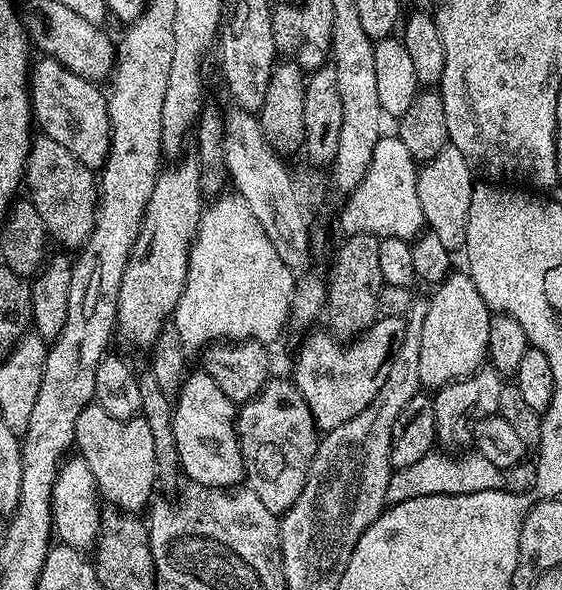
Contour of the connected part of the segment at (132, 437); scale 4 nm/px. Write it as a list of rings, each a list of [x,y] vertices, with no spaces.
[[[87,406],[82,416],[78,416],[74,446],[79,457],[84,458],[86,464],[90,464],[97,491],[107,505],[135,515],[149,509],[154,498],[152,489],[158,486],[158,475],[154,436],[150,432],[150,424],[142,416],[114,420],[114,416],[110,416],[110,412],[100,406]]]

